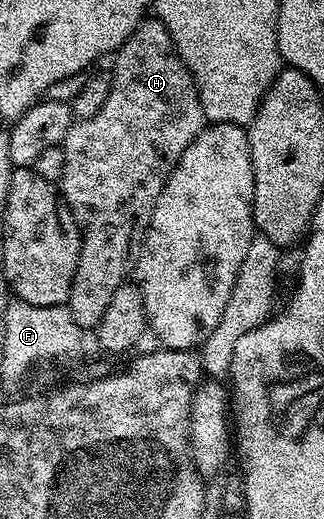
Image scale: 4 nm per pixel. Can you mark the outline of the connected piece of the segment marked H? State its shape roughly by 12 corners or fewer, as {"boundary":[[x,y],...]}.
{"boundary":[[156,17],[64,137],[82,232],[68,306],[97,328],[208,120]]}

